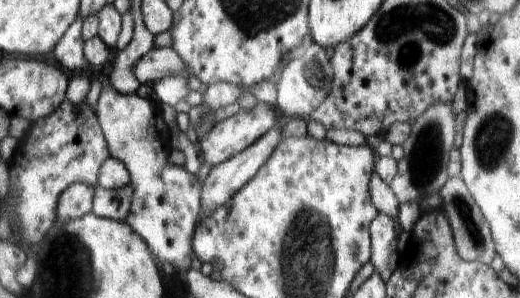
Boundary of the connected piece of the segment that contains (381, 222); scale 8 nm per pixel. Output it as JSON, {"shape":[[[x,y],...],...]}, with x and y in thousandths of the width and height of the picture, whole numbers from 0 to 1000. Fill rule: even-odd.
{"shape":[[[731,715],[712,762],[713,779],[713,879],[721,909],[740,946],[754,930],[754,883],[750,883],[750,815],[758,802],[754,718]]]}

